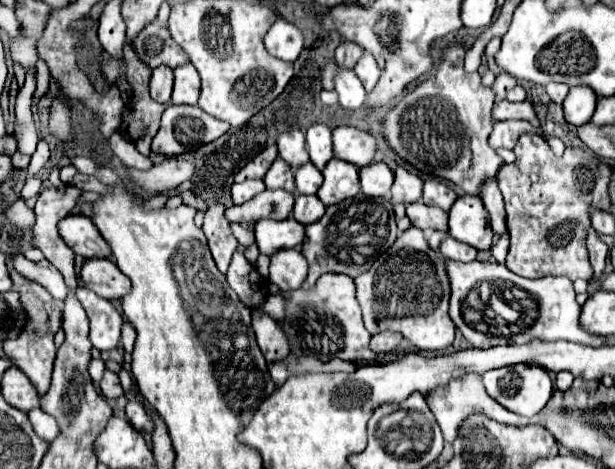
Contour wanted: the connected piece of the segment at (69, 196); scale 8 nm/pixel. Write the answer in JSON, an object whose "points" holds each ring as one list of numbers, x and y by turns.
{"points":[[73,185,59,187,59,189,55,189,55,187,45,187,45,189,39,193,37,203,35,203,35,217,37,217,37,223,35,223,35,227,33,227,33,247,41,249,43,255,45,255,45,259,47,259,51,265,55,265,55,267,59,269,59,273,63,275,63,279,65,279,67,287,71,287,71,291,73,291,75,287,79,287,79,285,77,285,77,273,75,273,75,253,71,251,71,247,65,245,63,237,61,237,59,231,57,231,57,225,59,225,59,221,61,221,63,217,67,217,67,215,73,211,73,207,77,205,77,201,81,199,81,193,83,193,83,191,77,189,77,187,73,187]]}

